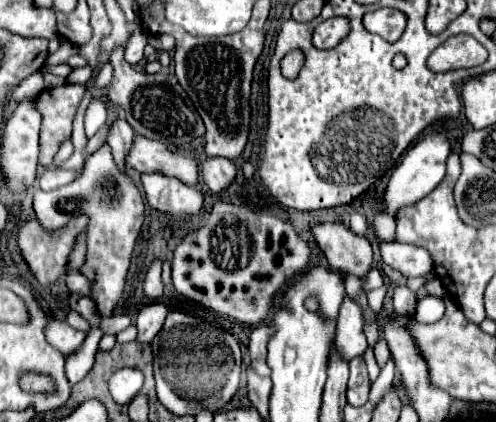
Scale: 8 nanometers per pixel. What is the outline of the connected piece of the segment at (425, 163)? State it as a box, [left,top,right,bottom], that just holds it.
[384,130,452,214]

